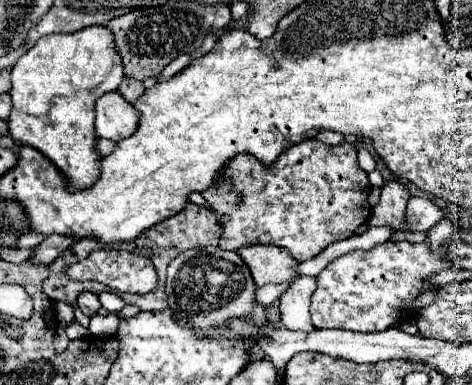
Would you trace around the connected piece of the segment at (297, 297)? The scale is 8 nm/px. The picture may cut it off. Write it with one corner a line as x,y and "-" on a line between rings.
301,277
291,289
279,299
281,321
287,329
311,333
315,331
309,319
309,299
317,285
317,277

